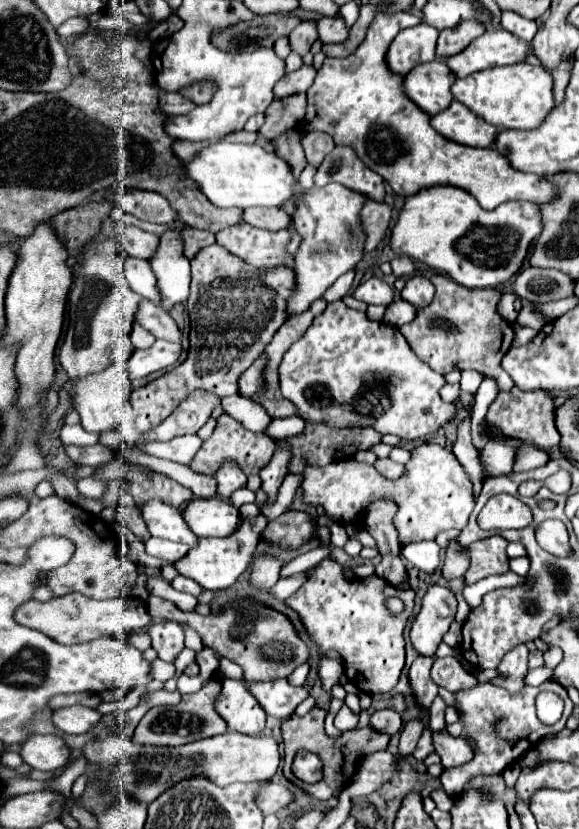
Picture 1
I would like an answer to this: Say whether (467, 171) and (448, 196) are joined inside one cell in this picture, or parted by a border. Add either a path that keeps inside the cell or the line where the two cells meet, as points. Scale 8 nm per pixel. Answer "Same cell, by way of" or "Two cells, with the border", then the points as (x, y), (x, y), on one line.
Two cells, with the border (409, 197), (430, 185), (453, 185), (471, 193), (472, 197), (475, 197), (476, 201), (480, 204), (480, 207), (488, 210)

